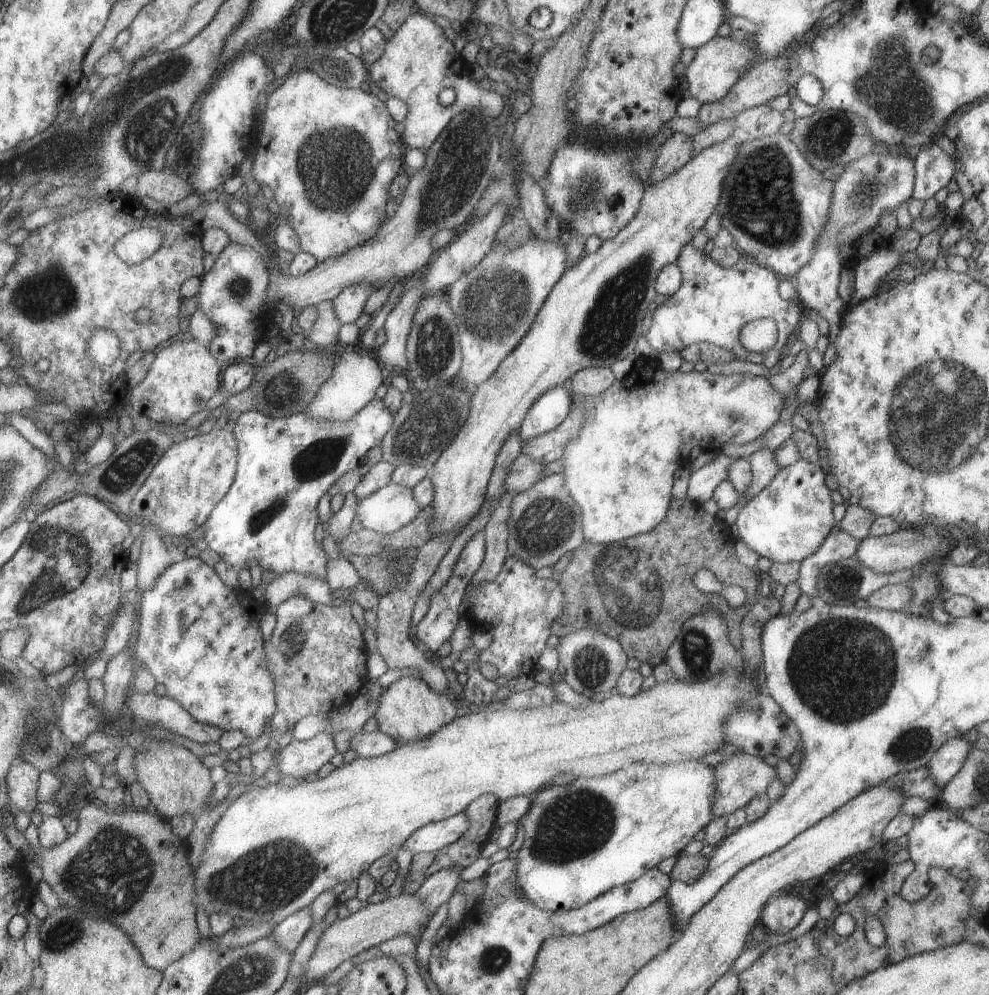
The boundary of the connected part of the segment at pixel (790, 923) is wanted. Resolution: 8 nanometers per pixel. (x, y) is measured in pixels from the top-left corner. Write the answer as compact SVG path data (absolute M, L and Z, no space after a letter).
M781 890L763 906L759 922L769 933L787 935L797 926L807 908L803 899Z

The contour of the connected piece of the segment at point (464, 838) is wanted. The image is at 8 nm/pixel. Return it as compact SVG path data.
M490 793L474 799L464 811L468 821L467 831L456 842L435 852L433 862L425 870L425 876L452 867L464 869L474 863L494 830L498 806L498 799Z

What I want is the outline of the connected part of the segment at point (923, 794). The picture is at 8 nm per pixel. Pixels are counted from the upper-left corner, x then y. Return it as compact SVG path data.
M924 766L909 773L900 773L891 776L884 781L884 784L896 785L905 799L908 797L919 797L928 802L939 798L943 790L935 788Z

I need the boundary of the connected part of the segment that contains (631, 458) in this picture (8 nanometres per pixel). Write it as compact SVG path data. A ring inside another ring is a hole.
M639 358L634 360L633 370L626 374L621 380L613 380L611 385L597 395L579 395L571 393L570 408L582 411L582 424L578 428L578 436L570 439L562 447L561 457L557 460L561 464L561 472L564 488L573 500L573 503L580 509L580 524L582 525L583 543L593 545L612 544L613 542L622 541L629 537L635 537L642 533L649 533L655 529L665 517L666 511L670 506L672 498L673 474L679 467L688 466L690 450L700 444L700 439L705 439L705 446L711 439L713 441L713 450L720 450L725 444L745 445L757 439L765 430L768 430L775 422L780 419L781 409L784 402L781 399L782 394L774 390L766 376L759 377L753 374L731 374L724 376L716 373L704 371L697 373L691 371L689 373L665 372L661 369L657 358Z

